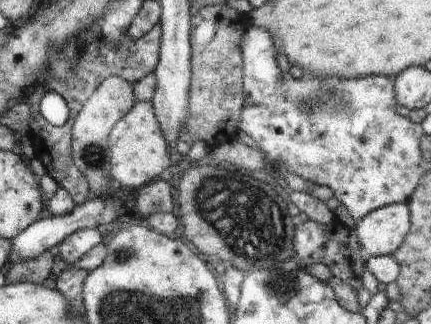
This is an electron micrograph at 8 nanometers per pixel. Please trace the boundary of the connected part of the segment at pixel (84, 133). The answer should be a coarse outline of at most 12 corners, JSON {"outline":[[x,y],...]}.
{"outline":[[106,77],[71,128],[75,167],[92,196],[111,179],[108,137],[137,101]]}

